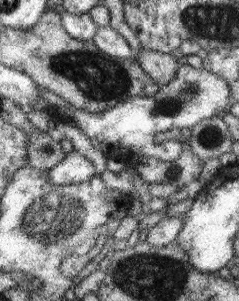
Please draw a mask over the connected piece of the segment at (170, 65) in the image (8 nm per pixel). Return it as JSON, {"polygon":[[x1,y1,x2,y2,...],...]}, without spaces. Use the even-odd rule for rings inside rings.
{"polygon":[[142,48,135,57,141,68,160,86,169,84,176,75,181,61,172,54]]}

